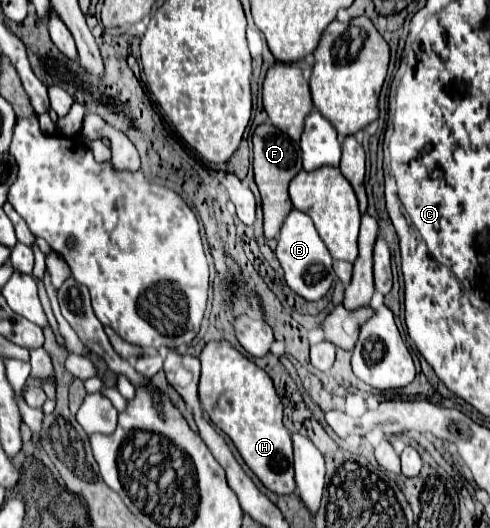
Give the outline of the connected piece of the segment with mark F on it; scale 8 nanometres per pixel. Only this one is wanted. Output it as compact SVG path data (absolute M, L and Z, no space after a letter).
M271 122L259 124L253 132L253 170L255 182L261 192L261 206L263 206L263 230L267 238L275 238L285 216L291 212L293 204L287 194L287 186L291 178L301 170L301 150L299 144L293 142L285 132L275 128Z

